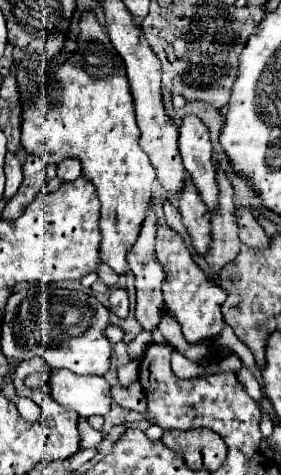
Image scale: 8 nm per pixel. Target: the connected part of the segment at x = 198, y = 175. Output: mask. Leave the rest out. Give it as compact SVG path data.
M184 116L182 124L178 126L180 138L180 156L184 160L184 168L188 170L190 178L198 186L202 200L208 204L210 210L218 204L218 190L216 190L216 168L212 162L212 144L210 144L210 130L198 116Z

